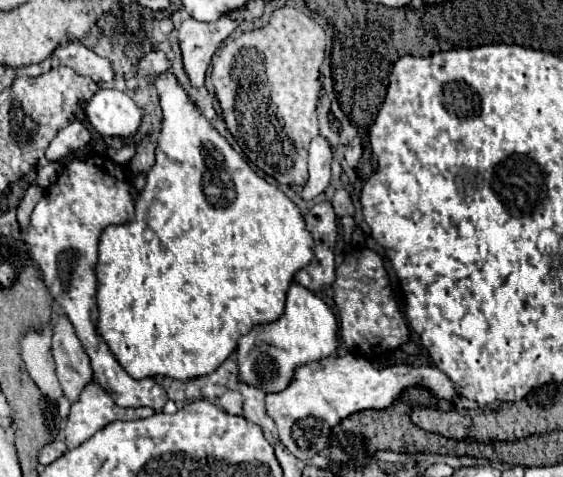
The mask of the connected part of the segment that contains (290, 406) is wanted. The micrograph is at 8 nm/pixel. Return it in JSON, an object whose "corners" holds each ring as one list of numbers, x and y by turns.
{"corners":[[349,353,345,357,333,355,297,367,287,389,265,395,265,409,277,425,281,443,297,459,309,459,327,447,329,429,341,419,365,409,385,409,399,397,403,389,411,385,425,387,441,399,457,401,459,397,449,377,437,367,393,365,379,369,363,357]]}

